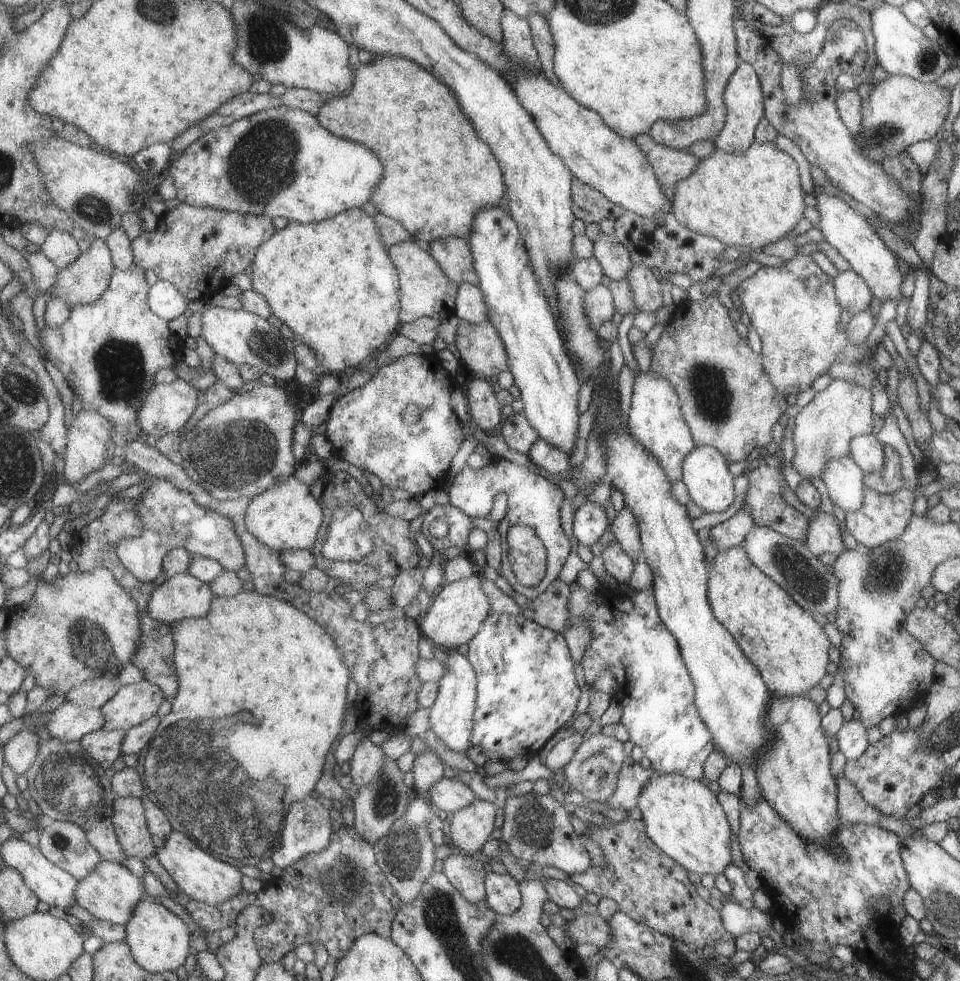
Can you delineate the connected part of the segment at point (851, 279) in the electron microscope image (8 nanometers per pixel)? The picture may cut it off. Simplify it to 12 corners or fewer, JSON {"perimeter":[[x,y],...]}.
{"perimeter":[[848,270],[832,281],[841,310],[853,316],[868,308],[872,294]]}

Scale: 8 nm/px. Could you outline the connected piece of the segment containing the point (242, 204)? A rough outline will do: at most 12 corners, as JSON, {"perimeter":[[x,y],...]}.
{"perimeter":[[283,106],[204,134],[180,203],[312,223],[369,201],[371,150]]}

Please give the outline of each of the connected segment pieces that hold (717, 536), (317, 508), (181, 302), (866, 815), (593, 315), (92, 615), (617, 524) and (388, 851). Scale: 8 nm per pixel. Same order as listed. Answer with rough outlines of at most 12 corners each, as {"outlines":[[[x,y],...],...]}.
{"outlines":[[[741,508],[709,529],[718,551],[736,547],[755,524]],[[291,475],[249,505],[249,532],[275,551],[317,542],[321,503]],[[157,280],[148,297],[165,320],[185,314],[189,302],[176,284]],[[837,775],[838,818],[878,826],[880,812]],[[608,287],[584,296],[584,313],[598,329],[616,312]],[[107,567],[43,580],[4,616],[7,654],[50,694],[117,678],[140,608]],[[627,507],[610,527],[635,564],[640,549],[636,516]],[[421,793],[376,840],[400,904],[432,873],[432,831],[446,823]]]}

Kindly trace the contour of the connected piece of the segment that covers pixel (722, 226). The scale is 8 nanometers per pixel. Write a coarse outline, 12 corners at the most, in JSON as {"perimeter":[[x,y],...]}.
{"perimeter":[[771,141],[714,148],[675,185],[693,233],[758,250],[805,207]]}

